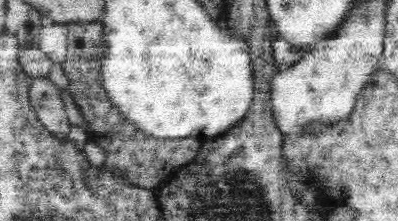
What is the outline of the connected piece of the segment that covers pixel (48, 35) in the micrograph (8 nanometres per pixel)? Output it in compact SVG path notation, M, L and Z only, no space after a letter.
M44 23L36 40L36 46L51 63L62 64L67 57L67 26L63 23Z

